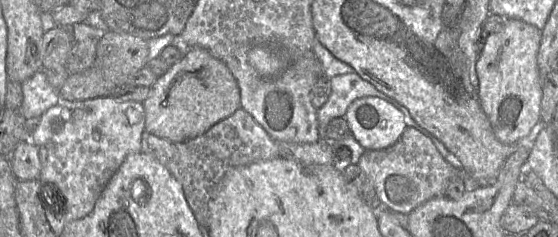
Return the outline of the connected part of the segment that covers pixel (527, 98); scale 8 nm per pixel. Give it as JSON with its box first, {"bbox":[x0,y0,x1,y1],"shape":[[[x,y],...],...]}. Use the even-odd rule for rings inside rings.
{"bbox":[476,19,542,146],"shape":[[[519,19],[508,20],[505,27],[490,34],[476,61],[479,81],[479,101],[487,115],[497,139],[506,145],[514,146],[527,137],[541,120],[542,83],[537,64],[542,30]]]}

